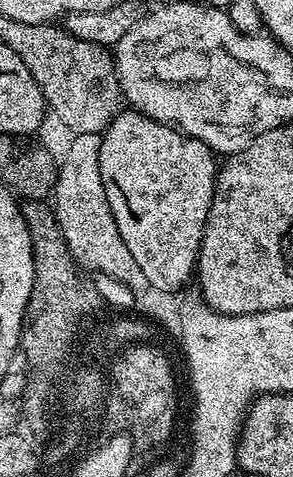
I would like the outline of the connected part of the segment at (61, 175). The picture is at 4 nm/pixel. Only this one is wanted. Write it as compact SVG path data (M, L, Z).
M48 112L37 132L38 142L55 159L56 181L53 192L53 210L62 235L69 245L70 253L88 270L95 269L101 275L117 279L134 289L146 286L143 272L138 268L133 253L121 238L113 217L105 187L101 182L100 171L100 134L79 134L69 141L67 128L58 124L56 115Z

